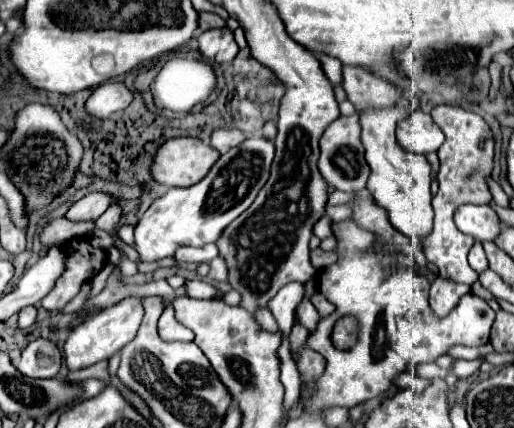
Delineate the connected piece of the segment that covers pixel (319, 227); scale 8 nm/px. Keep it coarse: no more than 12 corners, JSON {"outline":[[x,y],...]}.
{"outline":[[322,216],[313,227],[314,236],[323,240],[330,237],[332,222]]}

